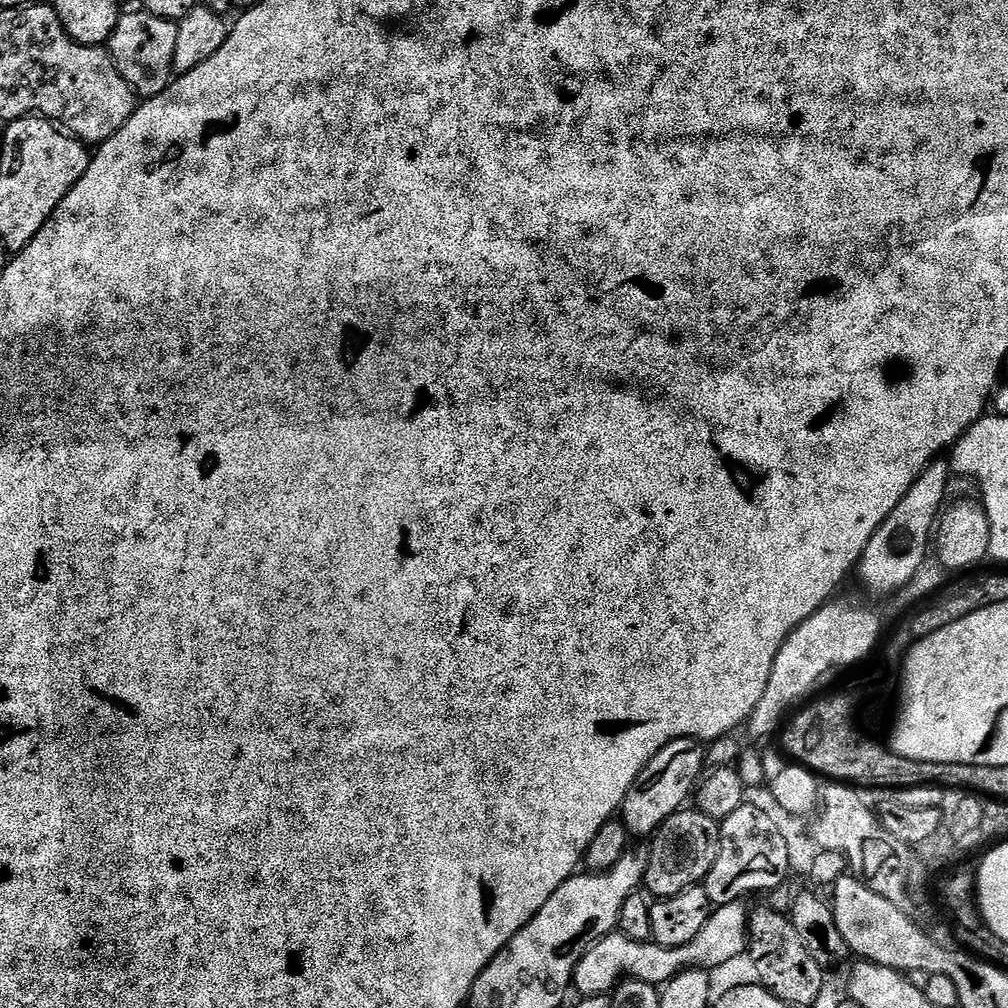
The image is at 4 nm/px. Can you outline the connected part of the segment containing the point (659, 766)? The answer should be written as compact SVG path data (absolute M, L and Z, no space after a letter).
M685 739L671 740L669 744L641 770L638 778L634 782L634 786L630 786L622 809L622 823L624 827L628 829L633 837L645 836L645 838L648 838L659 832L660 827L666 822L666 818L670 818L675 812L681 811L681 809L689 803L690 797L695 793L698 787L698 781L701 779L705 768L706 748L701 741Z

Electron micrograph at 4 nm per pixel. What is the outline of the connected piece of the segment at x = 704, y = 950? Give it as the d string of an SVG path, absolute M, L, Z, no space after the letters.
M744 902L719 905L706 922L706 926L702 926L702 930L698 930L698 935L695 938L690 938L690 942L686 942L686 946L681 948L663 948L661 944L655 942L631 940L629 936L624 935L619 930L608 936L603 936L598 942L591 944L582 954L582 958L572 975L572 988L575 991L580 991L581 997L602 996L611 993L616 985L625 978L663 986L676 977L679 972L685 972L687 968L703 968L705 970L720 968L723 964L728 964L731 960L736 960L739 956L745 955L748 946L748 918L750 915L749 905L746 905L747 903Z

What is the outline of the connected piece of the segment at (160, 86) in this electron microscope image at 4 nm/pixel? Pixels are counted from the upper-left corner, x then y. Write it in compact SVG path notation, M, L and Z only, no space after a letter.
M143 10L121 15L112 39L106 47L112 53L118 74L126 78L133 92L140 98L151 98L162 94L174 79L172 63L174 46L178 46L178 23L163 20Z

